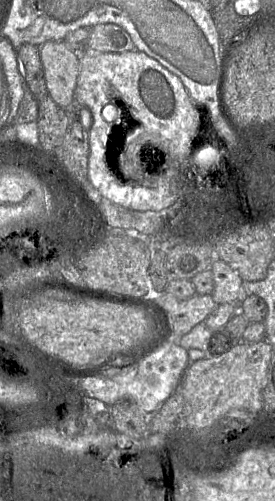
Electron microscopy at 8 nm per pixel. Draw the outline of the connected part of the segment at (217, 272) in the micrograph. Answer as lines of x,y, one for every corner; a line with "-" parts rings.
220,259
212,264
211,270
214,279
211,294
213,300
218,305
236,302
239,297
239,289
243,283
239,273

